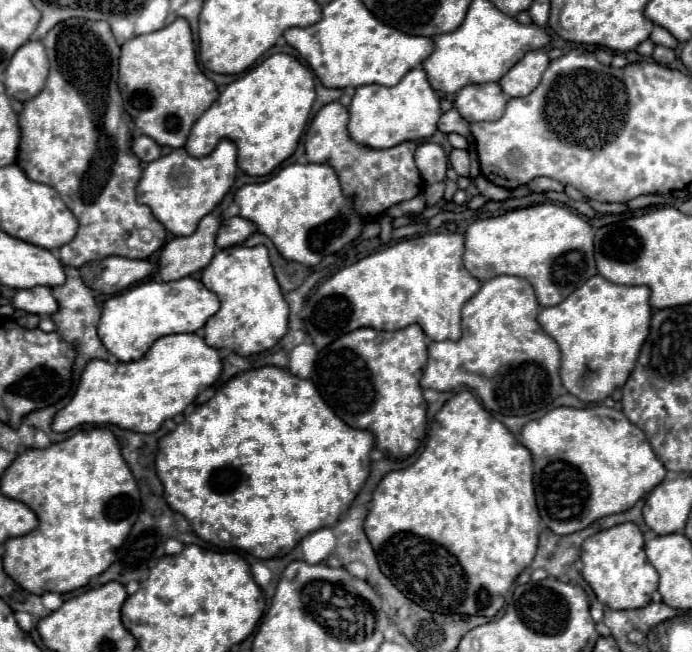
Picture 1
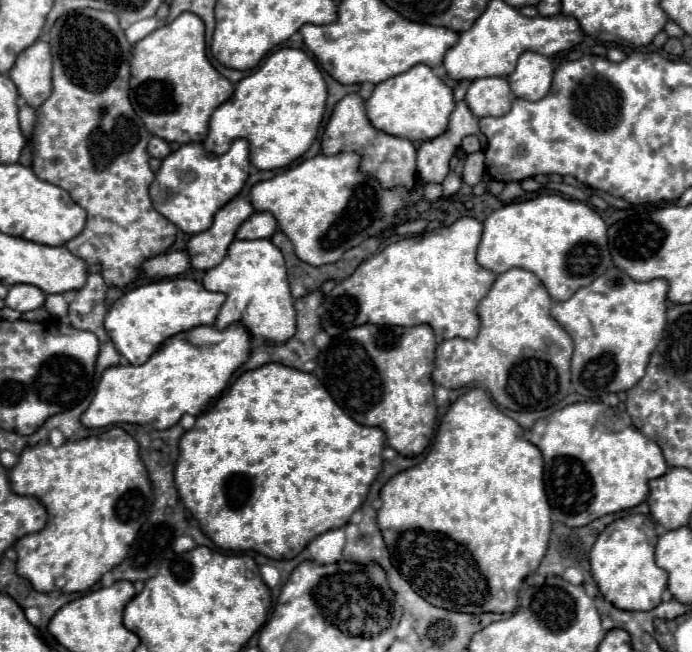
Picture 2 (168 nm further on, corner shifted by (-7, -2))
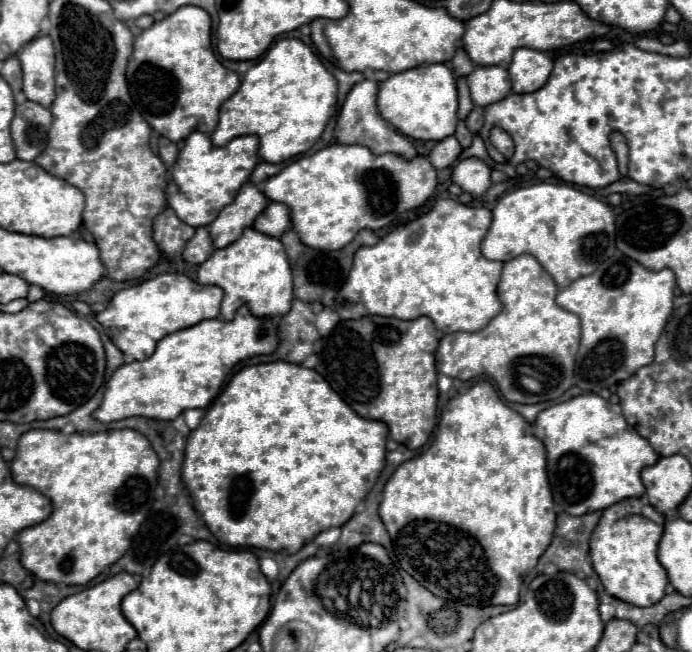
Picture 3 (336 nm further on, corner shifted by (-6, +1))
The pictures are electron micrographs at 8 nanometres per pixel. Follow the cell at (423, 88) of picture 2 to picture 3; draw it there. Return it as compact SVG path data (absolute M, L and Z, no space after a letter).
M445 64L417 66L399 74L391 74L385 82L379 84L377 92L377 110L413 140L435 140L441 142L447 136L455 134L457 126L457 88L451 70Z

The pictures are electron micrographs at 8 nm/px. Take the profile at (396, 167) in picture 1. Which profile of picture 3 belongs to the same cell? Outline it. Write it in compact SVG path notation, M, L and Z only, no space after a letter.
M363 80L359 84L355 84L351 88L351 92L347 94L343 106L341 106L341 114L337 116L337 124L335 124L335 130L333 130L333 136L339 144L361 144L361 146L367 146L373 154L381 156L381 154L397 154L405 160L411 160L417 156L417 150L413 146L413 142L409 138L405 138L403 134L395 132L393 126L389 126L377 112L377 106L375 106L375 98L377 98L377 82L373 80Z

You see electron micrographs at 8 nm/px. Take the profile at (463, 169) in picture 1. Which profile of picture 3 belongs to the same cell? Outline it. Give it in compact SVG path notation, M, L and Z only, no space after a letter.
M479 158L459 160L453 168L453 182L459 184L465 192L481 196L491 186L491 168Z

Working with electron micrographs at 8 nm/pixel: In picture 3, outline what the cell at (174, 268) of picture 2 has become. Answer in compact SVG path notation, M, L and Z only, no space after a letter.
M203 226L203 228L197 228L195 236L185 244L185 250L183 250L183 262L187 264L203 264L211 254L213 254L213 244L211 244L211 238L209 238L209 230Z

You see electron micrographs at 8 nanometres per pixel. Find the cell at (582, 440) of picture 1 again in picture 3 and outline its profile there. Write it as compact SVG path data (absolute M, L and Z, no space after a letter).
M581 394L539 412L533 434L547 450L553 500L561 512L571 516L605 510L621 500L643 496L641 470L653 466L659 458L651 444L635 428L629 428L621 406L613 406L597 394Z

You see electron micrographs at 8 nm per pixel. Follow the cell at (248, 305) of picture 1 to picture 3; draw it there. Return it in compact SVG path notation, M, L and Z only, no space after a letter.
M245 228L241 238L227 248L215 250L197 272L199 284L221 286L225 296L221 304L223 320L233 320L241 306L249 306L251 314L257 318L281 318L291 310L293 302L293 280L291 266L283 244L277 238L265 236L255 228Z

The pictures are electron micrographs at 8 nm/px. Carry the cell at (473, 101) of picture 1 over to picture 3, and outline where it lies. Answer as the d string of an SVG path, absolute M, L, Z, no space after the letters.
M479 66L467 76L471 98L477 106L485 108L493 102L501 102L511 94L511 80L505 66Z

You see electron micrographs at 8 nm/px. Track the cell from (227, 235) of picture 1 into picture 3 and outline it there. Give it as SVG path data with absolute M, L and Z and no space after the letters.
M269 202L269 206L255 218L253 228L259 230L259 232L263 232L263 234L267 234L267 236L279 238L285 230L291 228L289 210L285 208L285 204Z

